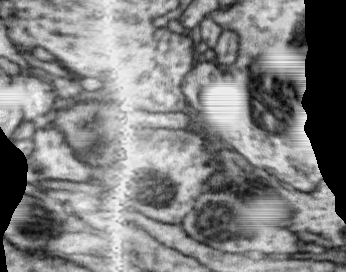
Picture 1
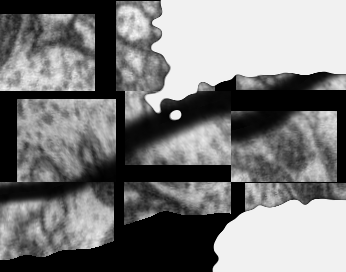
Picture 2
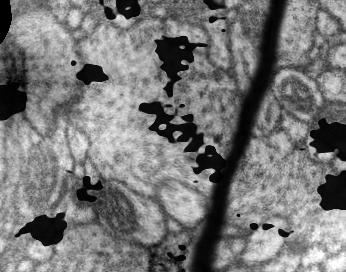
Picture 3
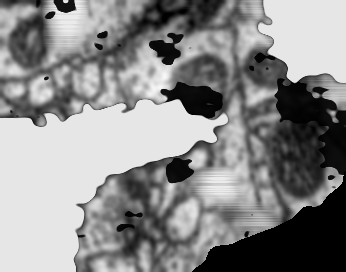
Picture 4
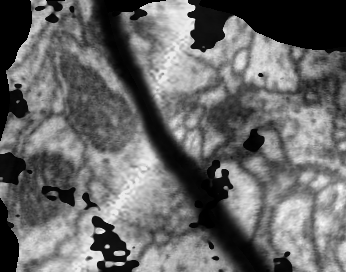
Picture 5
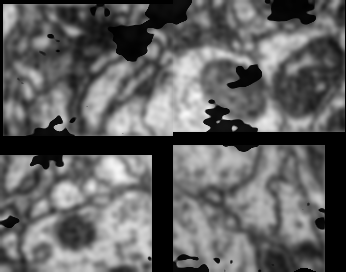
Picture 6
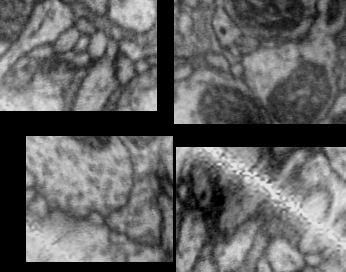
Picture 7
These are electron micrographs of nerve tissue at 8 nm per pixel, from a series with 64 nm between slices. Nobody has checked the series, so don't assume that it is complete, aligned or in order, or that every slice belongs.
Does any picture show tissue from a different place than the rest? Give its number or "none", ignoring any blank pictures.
3

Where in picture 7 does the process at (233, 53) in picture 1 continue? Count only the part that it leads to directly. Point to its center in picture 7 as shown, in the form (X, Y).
(308, 243)

